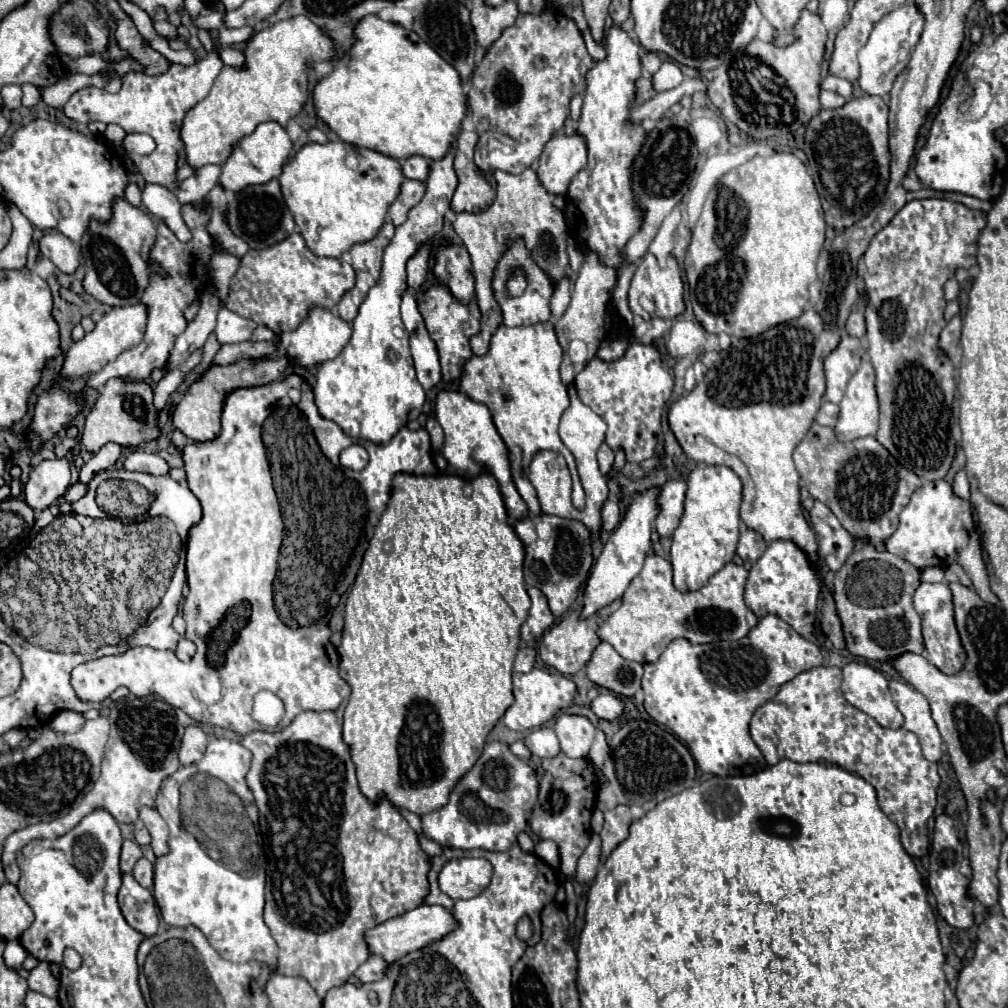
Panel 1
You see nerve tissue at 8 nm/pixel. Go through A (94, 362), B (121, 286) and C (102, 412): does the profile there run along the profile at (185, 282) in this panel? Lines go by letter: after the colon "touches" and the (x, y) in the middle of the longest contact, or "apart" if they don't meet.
A: touches (130, 347)
B: touches (152, 245)
C: touches (122, 378)

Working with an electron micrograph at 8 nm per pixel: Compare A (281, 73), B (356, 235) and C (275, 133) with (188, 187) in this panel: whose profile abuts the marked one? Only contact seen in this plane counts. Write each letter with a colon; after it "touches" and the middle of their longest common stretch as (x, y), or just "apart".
A: touches (206, 165)
B: apart
C: touches (219, 174)

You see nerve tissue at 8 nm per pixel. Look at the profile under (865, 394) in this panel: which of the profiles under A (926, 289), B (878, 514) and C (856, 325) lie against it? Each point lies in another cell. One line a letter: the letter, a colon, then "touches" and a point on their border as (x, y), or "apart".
A: touches (877, 395)
B: touches (852, 439)
C: apart

